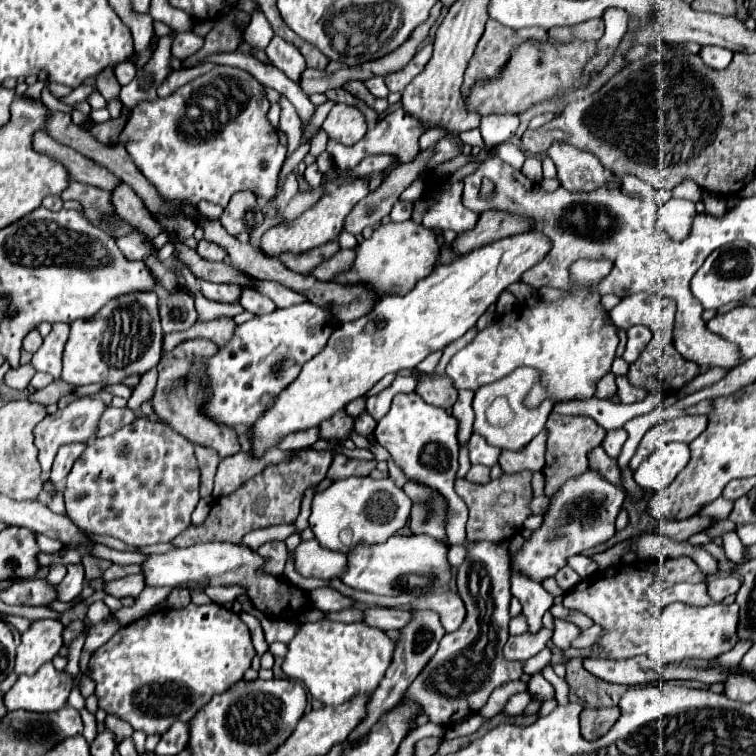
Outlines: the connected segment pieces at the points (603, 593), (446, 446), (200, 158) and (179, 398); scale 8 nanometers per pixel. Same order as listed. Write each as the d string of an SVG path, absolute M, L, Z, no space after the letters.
M688 557L678 559L658 559L658 561L634 561L618 563L582 579L566 595L562 605L566 609L580 611L588 615L596 625L602 627L602 635L594 643L604 659L618 661L626 657L636 657L648 651L652 643L652 625L660 613L660 595L666 587L676 583L706 583L706 573Z
M400 393L392 399L390 411L376 423L374 439L382 445L394 459L394 463L410 477L424 481L436 487L448 501L450 507L450 523L446 527L450 543L468 543L466 541L466 519L468 509L466 503L454 493L454 477L458 471L458 421L448 415L444 409L432 407L422 401L416 393Z
M214 67L212 71L208 71L208 73L204 73L204 75L196 77L196 79L192 79L190 83L186 83L186 85L182 85L182 87L178 87L172 95L168 95L168 97L164 97L164 99L162 99L162 97L156 97L154 101L140 101L140 103L132 109L132 117L130 117L128 123L126 123L126 129L124 129L124 133L122 133L122 141L124 141L126 151L128 151L130 157L132 157L134 165L142 171L142 175L144 175L146 179L152 181L152 185L158 189L158 193L162 193L162 197L178 197L180 201L194 201L194 203L206 199L206 201L212 201L212 203L216 203L216 205L220 205L220 207L226 207L228 201L230 201L230 197L232 197L234 193L248 189L248 191L252 191L256 197L260 197L262 201L272 201L272 199L276 197L278 175L280 175L280 169L282 169L282 161L286 159L286 147L280 145L280 141L278 141L278 131L270 125L270 121L268 121L268 117L266 117L266 115L268 115L268 109L270 109L270 101L266 99L264 85L262 85L256 77L252 77L248 71L242 71L242 69L238 69L238 67Z
M196 337L196 339L188 339L176 345L170 353L166 353L158 363L158 385L154 389L152 405L154 405L156 415L164 419L176 433L186 437L190 443L210 447L218 451L220 457L230 457L240 451L236 431L222 429L214 425L212 421L206 421L206 417L202 417L202 413L194 409L194 393L198 391L198 371L194 369L194 361L198 361L198 357L206 357L206 353L214 353L214 349L218 349L218 345L214 345L208 339Z

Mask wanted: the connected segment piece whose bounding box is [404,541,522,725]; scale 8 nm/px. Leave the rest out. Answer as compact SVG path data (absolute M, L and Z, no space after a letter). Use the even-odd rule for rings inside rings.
M476 541L468 547L466 559L456 569L458 593L466 605L466 617L454 633L446 633L426 669L414 679L404 699L418 701L422 711L436 725L452 725L476 713L490 693L522 675L520 661L502 661L502 647L508 639L510 593L510 541ZM472 665L470 679L466 667Z

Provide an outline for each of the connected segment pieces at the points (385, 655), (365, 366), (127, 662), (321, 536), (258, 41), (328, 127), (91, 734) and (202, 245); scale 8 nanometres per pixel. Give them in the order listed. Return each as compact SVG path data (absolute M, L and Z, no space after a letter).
M316 621L300 625L298 633L288 643L288 653L282 663L282 671L306 685L308 693L324 705L340 705L358 693L372 693L378 687L390 657L394 641L384 631L362 623L336 623Z
M536 229L492 241L458 255L448 265L436 265L434 271L420 279L404 297L382 299L364 317L342 323L334 329L326 347L302 367L294 385L290 385L290 389L262 415L262 421L252 427L254 447L250 453L258 457L284 435L320 425L352 399L366 395L384 375L398 373L400 369L414 369L430 353L460 339L474 327L478 317L496 303L498 295L508 285L520 281L526 269L548 255L550 247L550 239Z
M190 603L184 609L166 609L166 613L164 609L158 609L144 619L120 627L108 643L92 653L90 679L96 683L94 695L98 697L98 709L128 721L134 731L162 735L174 721L190 721L190 717L194 717L194 713L198 713L198 709L206 705L212 695L224 693L230 685L238 683L250 667L254 655L256 651L252 647L250 631L236 613L216 603Z
M348 477L332 483L314 497L310 529L324 549L348 553L360 541L374 545L398 533L410 517L410 505L412 499L392 479Z
M256 11L254 15L252 15L252 21L250 21L250 25L248 25L248 29L244 31L244 35L242 35L246 41L248 41L248 45L252 45L254 49L266 49L266 45L270 43L270 39L274 37L274 31L272 31L272 27L270 27L270 23L266 21L266 17L264 17L264 13L262 11Z
M338 103L330 109L322 129L328 133L328 139L334 139L342 145L354 145L360 137L364 137L368 127L364 115L356 107Z
M82 709L80 713L82 713L82 721L84 721L84 733L82 735L84 735L84 739L88 743L92 743L94 737L96 737L96 721L94 721L94 715L88 713L86 709Z
M198 241L196 253L208 261L224 261L224 257L226 257L226 253L222 253L222 249L218 249L218 245L210 245L210 241Z

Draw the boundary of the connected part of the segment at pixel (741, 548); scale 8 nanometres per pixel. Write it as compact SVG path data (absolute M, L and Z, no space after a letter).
M731 531L722 536L724 550L727 558L736 564L747 562L745 546L740 541L736 531Z

